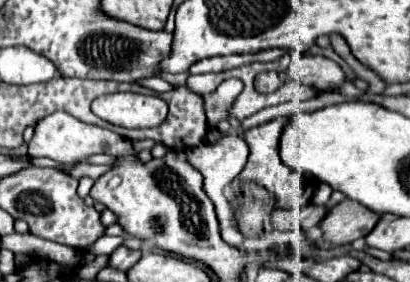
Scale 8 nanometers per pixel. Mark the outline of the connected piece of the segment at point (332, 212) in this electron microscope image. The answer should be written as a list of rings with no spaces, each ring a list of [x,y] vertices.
[[[343,200],[327,210],[327,216],[319,222],[323,240],[331,244],[351,244],[357,238],[367,236],[377,224],[379,216],[353,200]]]

